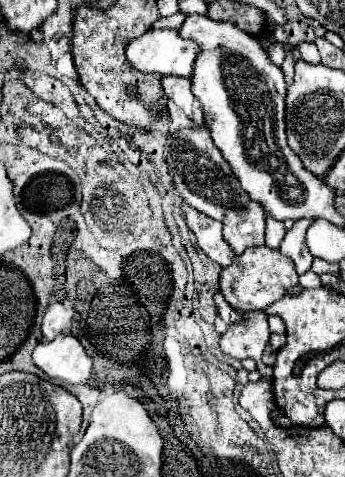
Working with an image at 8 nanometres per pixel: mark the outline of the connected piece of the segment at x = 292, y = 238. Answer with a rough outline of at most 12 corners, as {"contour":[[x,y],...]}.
{"contour":[[298,220],[286,232],[280,252],[294,260],[296,272],[312,268],[306,230],[312,220]]}

